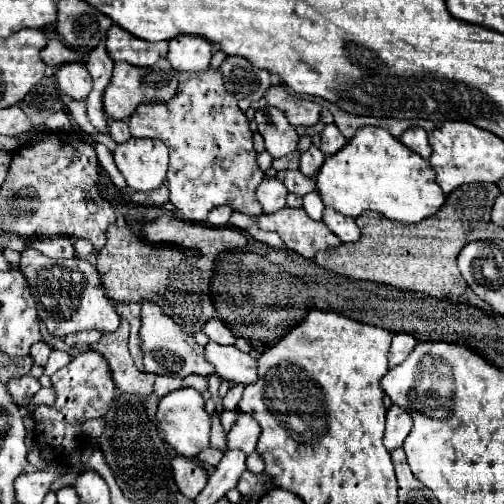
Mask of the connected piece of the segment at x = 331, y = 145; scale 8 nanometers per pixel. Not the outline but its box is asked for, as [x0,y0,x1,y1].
[321,124,347,156]

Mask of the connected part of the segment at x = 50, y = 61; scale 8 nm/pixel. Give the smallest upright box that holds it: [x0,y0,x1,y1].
[41,40,87,68]

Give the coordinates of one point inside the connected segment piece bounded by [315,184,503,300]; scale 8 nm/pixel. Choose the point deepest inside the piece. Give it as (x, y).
(420, 257)

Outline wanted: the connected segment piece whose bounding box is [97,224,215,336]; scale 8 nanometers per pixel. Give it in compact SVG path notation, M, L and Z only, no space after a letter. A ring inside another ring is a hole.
M109 226L107 244L97 254L97 270L101 274L103 288L107 290L109 300L113 302L143 302L149 300L159 304L161 310L171 316L175 322L183 324L181 328L187 334L203 330L203 324L215 318L215 308L211 302L209 282L213 274L211 258L195 258L177 248L153 246L135 238L127 226Z

